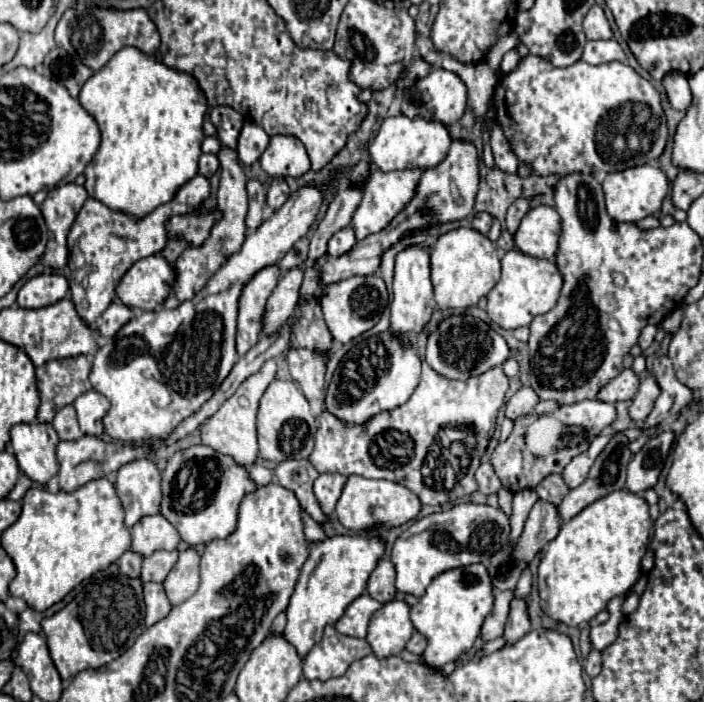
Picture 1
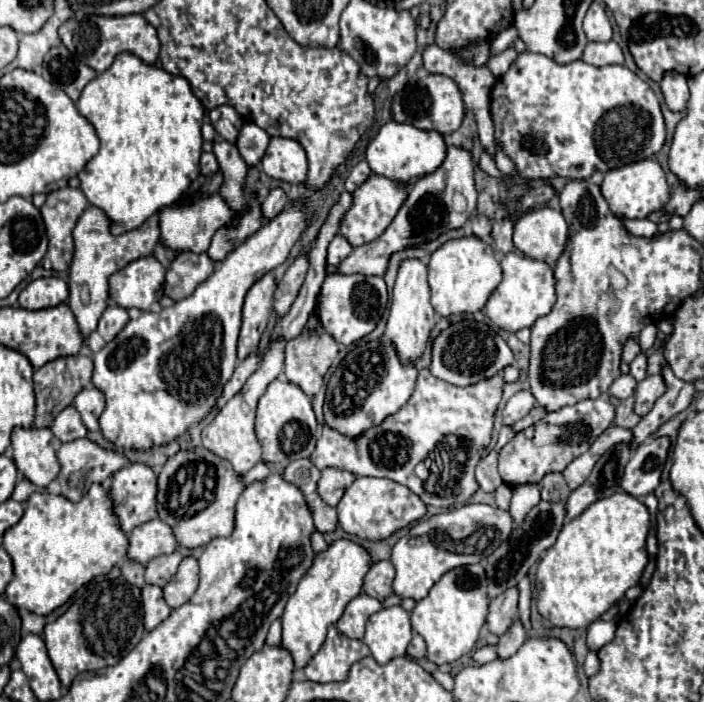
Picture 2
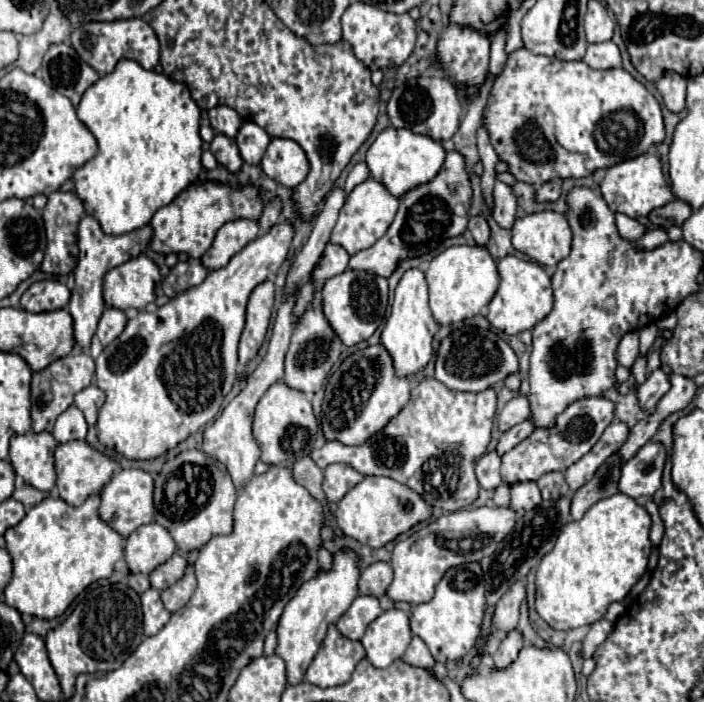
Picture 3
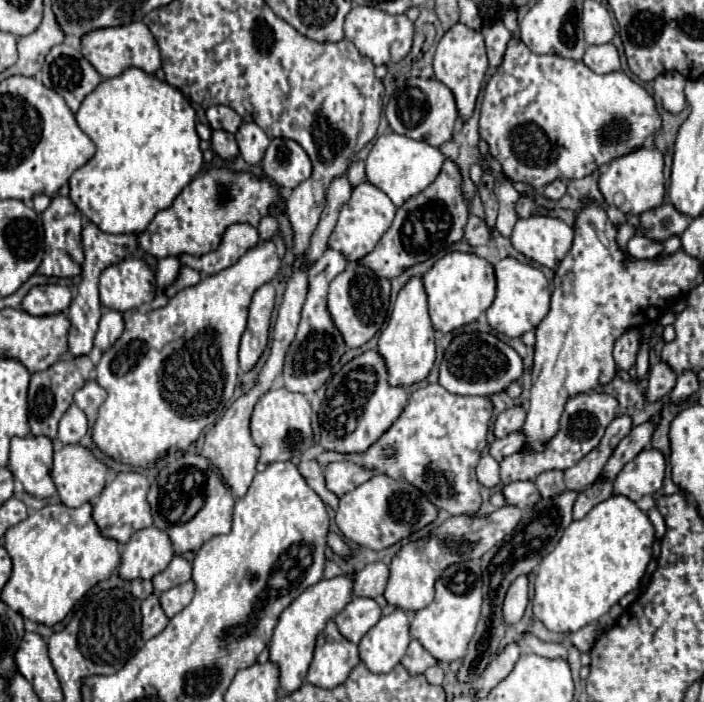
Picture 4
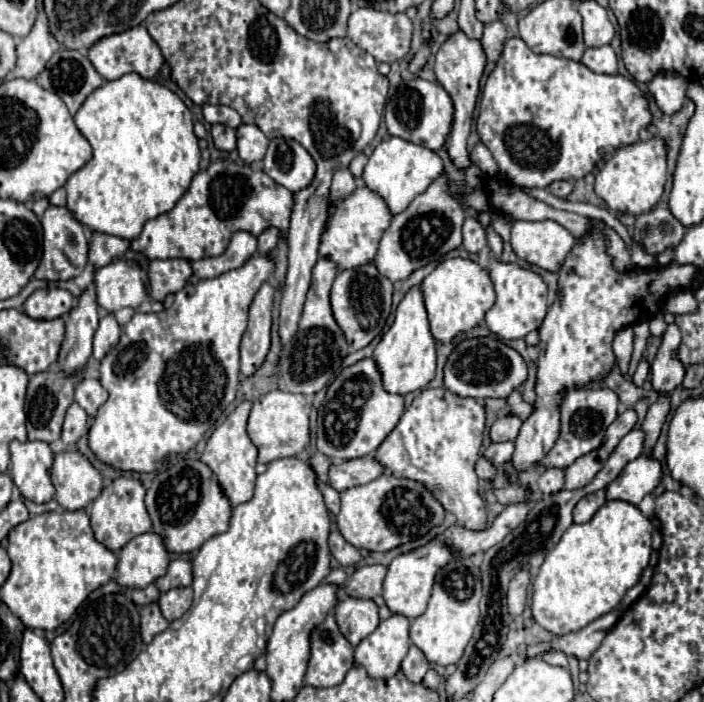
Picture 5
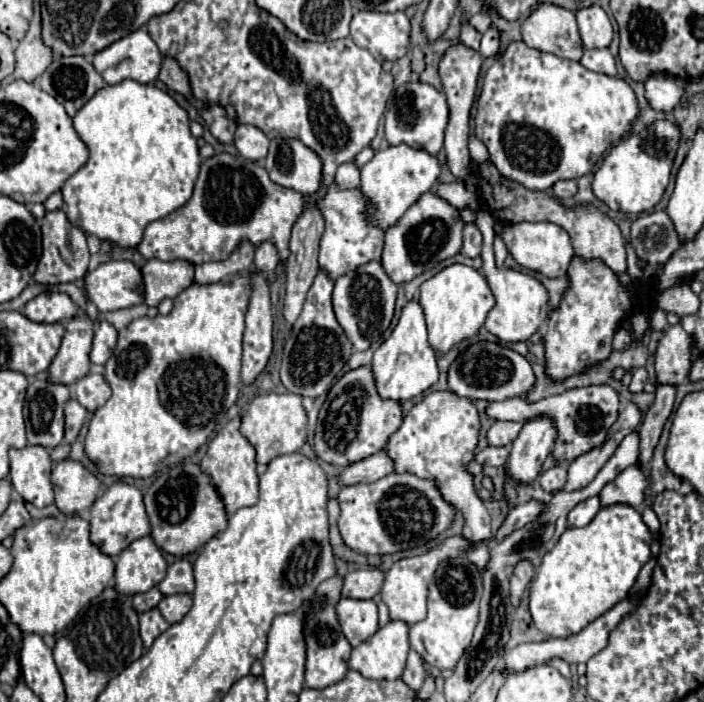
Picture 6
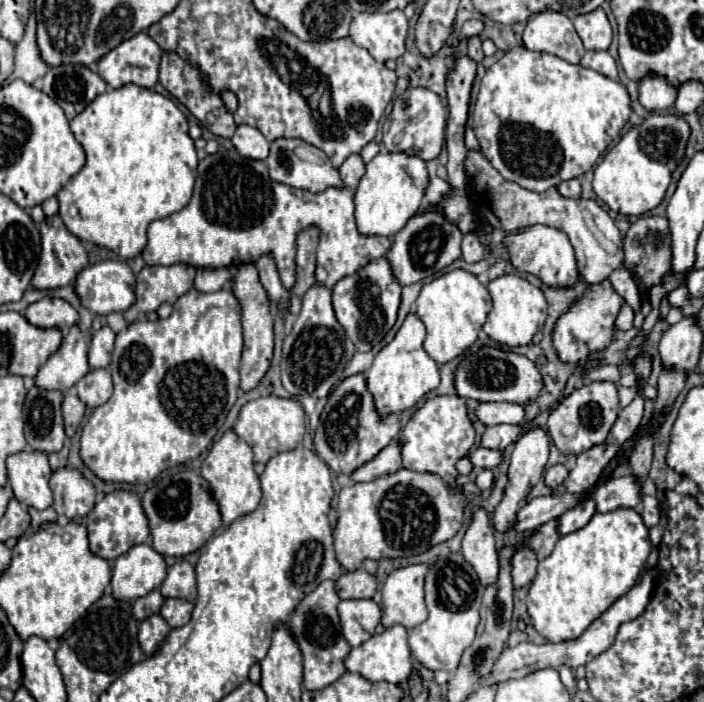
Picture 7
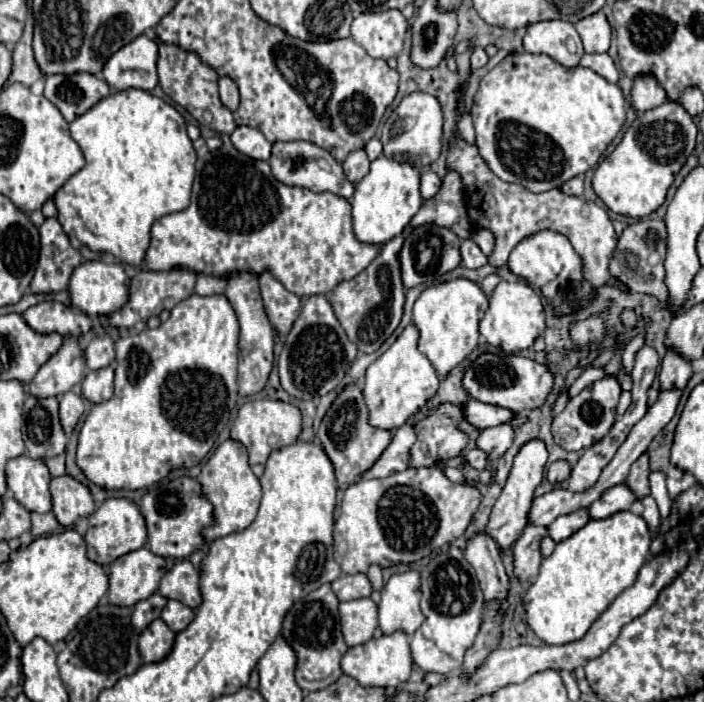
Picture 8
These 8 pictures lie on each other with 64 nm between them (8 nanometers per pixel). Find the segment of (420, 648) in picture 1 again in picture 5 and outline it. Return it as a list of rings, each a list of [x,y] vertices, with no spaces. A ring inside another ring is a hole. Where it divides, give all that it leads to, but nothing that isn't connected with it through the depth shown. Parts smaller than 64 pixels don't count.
[[[412,646],[412,648],[408,650],[406,660],[402,662],[402,672],[404,672],[404,676],[406,676],[410,682],[420,684],[422,678],[424,678],[424,674],[428,672],[428,668],[430,668],[430,664],[428,664],[426,656],[424,656],[416,646]]]

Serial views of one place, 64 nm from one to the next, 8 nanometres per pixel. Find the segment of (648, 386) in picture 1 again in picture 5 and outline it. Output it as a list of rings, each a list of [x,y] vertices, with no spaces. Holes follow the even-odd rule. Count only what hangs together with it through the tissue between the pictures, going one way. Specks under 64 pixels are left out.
[[[670,324],[662,336],[662,344],[660,344],[654,364],[652,364],[652,386],[660,394],[672,392],[684,380],[686,366],[676,356],[680,342],[682,342],[682,334],[680,334],[678,326]]]

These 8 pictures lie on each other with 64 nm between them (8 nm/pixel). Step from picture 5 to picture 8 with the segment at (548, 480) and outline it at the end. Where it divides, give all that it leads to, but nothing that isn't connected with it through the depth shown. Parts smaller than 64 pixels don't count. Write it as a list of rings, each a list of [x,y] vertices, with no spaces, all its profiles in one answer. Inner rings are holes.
[[[556,460],[550,464],[548,468],[548,480],[552,484],[558,484],[558,482],[564,482],[568,476],[570,476],[570,464],[566,460]]]

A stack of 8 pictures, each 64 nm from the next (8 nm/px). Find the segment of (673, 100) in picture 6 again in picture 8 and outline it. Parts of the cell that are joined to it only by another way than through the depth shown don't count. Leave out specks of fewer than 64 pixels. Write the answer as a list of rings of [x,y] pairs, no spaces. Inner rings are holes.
[[[636,76],[634,78],[632,92],[630,92],[630,106],[638,114],[642,114],[650,108],[656,108],[664,102],[666,102],[666,94],[662,92],[662,88],[658,88],[658,82],[654,80],[654,76]]]

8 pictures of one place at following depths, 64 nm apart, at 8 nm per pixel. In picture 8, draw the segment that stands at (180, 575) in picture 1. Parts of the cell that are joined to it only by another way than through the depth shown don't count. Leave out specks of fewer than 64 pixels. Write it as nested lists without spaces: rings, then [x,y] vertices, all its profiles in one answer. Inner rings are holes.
[[[168,600],[166,608],[162,610],[162,620],[166,622],[166,626],[172,630],[172,632],[182,632],[188,628],[188,624],[194,620],[194,610],[184,606],[182,602],[178,600]]]

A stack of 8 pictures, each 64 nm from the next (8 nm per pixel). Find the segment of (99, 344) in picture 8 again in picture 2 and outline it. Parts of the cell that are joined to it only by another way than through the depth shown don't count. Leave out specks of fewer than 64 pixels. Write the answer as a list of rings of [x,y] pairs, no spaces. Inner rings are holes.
[[[108,306],[106,312],[102,314],[100,322],[98,322],[98,334],[104,338],[104,342],[114,340],[114,336],[126,326],[128,322],[128,312],[126,308],[118,308],[118,306]]]

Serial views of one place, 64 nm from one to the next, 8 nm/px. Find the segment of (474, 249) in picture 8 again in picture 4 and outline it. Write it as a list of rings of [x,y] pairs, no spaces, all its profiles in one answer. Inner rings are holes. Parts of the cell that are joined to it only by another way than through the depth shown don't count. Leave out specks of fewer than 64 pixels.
[[[470,216],[470,218],[468,218],[468,224],[466,224],[466,228],[464,228],[464,240],[466,240],[470,246],[488,244],[488,240],[490,240],[490,230],[488,230],[486,222],[484,222],[482,218]]]

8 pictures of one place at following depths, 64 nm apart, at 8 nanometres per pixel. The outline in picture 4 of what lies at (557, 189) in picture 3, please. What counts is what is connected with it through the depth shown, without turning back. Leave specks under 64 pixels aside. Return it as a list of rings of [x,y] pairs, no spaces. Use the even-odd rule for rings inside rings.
[[[554,180],[544,188],[544,194],[548,200],[560,200],[566,194],[566,182],[564,180]]]

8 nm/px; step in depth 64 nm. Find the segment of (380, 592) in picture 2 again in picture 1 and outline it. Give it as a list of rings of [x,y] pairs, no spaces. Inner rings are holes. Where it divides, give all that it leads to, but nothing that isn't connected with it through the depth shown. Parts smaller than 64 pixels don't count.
[[[380,558],[378,566],[372,570],[368,584],[366,584],[366,592],[378,600],[380,604],[386,604],[392,600],[392,596],[396,594],[394,588],[394,580],[396,580],[396,570],[394,564],[388,558]]]

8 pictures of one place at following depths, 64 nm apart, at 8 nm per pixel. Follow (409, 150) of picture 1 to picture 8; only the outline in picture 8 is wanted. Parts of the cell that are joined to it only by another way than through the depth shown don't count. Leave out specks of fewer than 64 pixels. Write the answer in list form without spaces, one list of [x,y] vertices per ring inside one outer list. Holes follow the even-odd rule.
[[[378,158],[370,164],[370,172],[356,184],[356,192],[352,196],[352,228],[354,228],[354,236],[358,242],[364,244],[372,244],[372,246],[380,246],[388,240],[392,240],[396,234],[400,234],[406,224],[412,220],[412,216],[418,212],[418,208],[422,206],[422,196],[420,196],[420,170],[410,166],[410,164],[400,164],[392,158]]]

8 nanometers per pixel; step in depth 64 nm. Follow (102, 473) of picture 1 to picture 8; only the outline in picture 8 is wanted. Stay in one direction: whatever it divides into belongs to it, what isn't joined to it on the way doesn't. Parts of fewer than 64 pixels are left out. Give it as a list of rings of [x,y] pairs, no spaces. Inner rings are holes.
[[[70,476],[52,478],[50,494],[52,494],[52,512],[56,514],[58,522],[66,528],[74,526],[80,518],[88,518],[96,510],[90,490]]]

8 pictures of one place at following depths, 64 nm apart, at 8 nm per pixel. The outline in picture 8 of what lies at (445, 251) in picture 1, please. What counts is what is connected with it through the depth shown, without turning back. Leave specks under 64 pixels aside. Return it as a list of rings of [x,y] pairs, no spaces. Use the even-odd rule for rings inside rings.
[[[458,278],[426,288],[414,304],[414,326],[418,328],[418,350],[430,360],[436,376],[444,380],[478,348],[478,322],[488,310],[488,298],[478,284]]]

